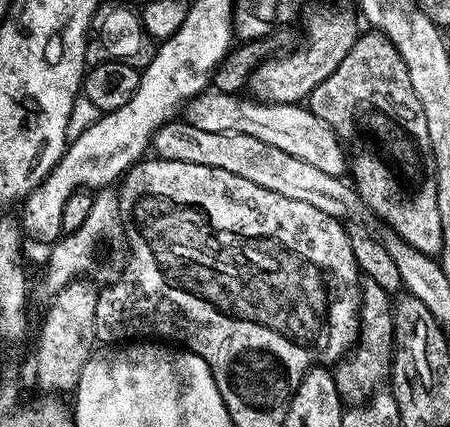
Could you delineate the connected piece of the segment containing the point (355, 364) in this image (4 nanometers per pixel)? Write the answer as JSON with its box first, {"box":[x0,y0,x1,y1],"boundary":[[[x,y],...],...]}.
{"box":[334,277,395,403],"boundary":[[[363,277],[359,295],[359,336],[349,355],[334,366],[335,382],[339,396],[347,403],[359,403],[376,387],[388,380],[391,372],[391,357],[395,354],[395,315],[393,301],[388,290]]]}

